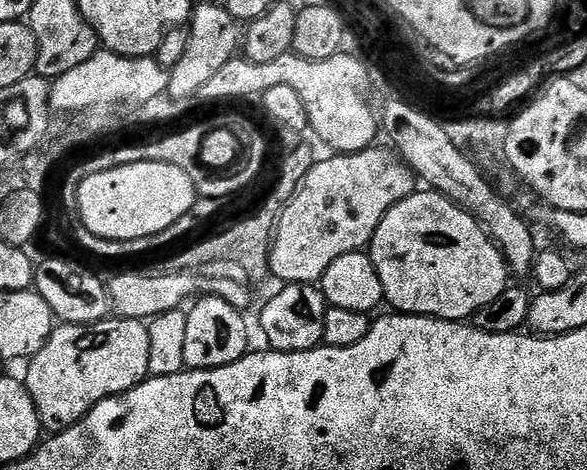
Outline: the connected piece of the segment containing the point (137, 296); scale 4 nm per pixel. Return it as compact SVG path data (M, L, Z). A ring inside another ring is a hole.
M177 270L175 272L167 272L168 274L116 274L111 279L107 279L108 287L108 305L111 313L118 318L139 318L141 320L151 320L160 314L165 314L171 310L179 310L189 300L195 299L197 296L215 296L226 300L238 311L247 311L247 306L252 302L252 294L247 290L249 287L245 285L241 279L235 276L224 276L228 278L207 278L207 273L197 272L194 270Z

